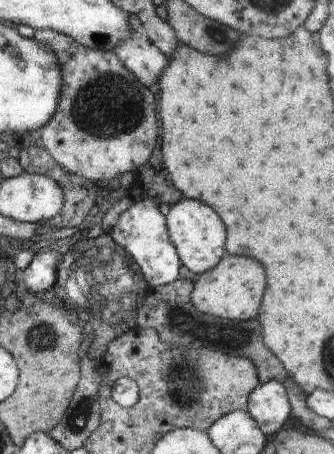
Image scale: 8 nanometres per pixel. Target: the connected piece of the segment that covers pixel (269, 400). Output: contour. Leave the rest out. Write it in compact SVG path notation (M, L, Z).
M272 379L256 387L248 400L247 411L268 435L278 433L290 417L290 403L282 382Z

